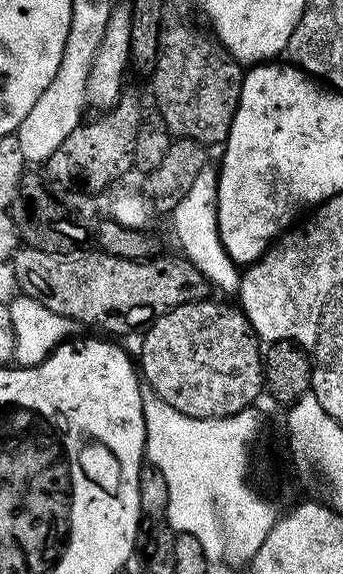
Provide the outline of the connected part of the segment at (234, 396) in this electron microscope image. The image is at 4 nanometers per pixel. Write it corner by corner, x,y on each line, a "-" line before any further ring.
198,300
195,302
184,302
182,306
174,306
173,309
165,311
163,314
157,315
152,322
148,323
147,331
149,335
141,342
141,362
139,358
139,374
143,379
144,385
149,386
154,395
170,406
171,409
177,410
180,414
186,414
192,418
222,418
223,416
231,416
238,414
244,410
250,409
254,405
260,394
263,394
263,354
259,347
259,339
254,334
253,329
250,328
248,320
245,315
241,313
240,309
233,308
233,310
224,310
221,306
216,306
210,300

